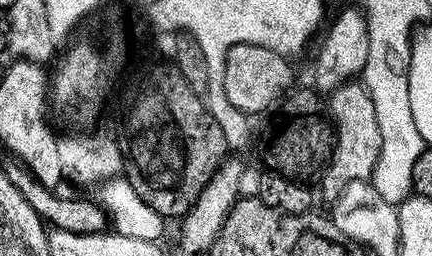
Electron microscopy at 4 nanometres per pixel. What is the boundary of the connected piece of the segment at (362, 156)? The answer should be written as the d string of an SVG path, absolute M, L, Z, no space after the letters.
M350 80L336 86L327 98L327 109L333 123L335 137L333 156L323 171L325 190L329 196L340 194L348 182L363 182L373 177L373 169L383 148L379 123L376 120L375 106L364 81Z

